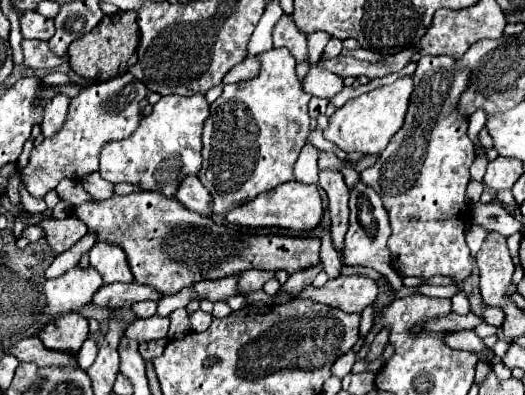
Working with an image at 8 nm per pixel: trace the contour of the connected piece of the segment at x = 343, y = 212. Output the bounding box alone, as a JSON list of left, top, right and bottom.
[319,169,349,255]

